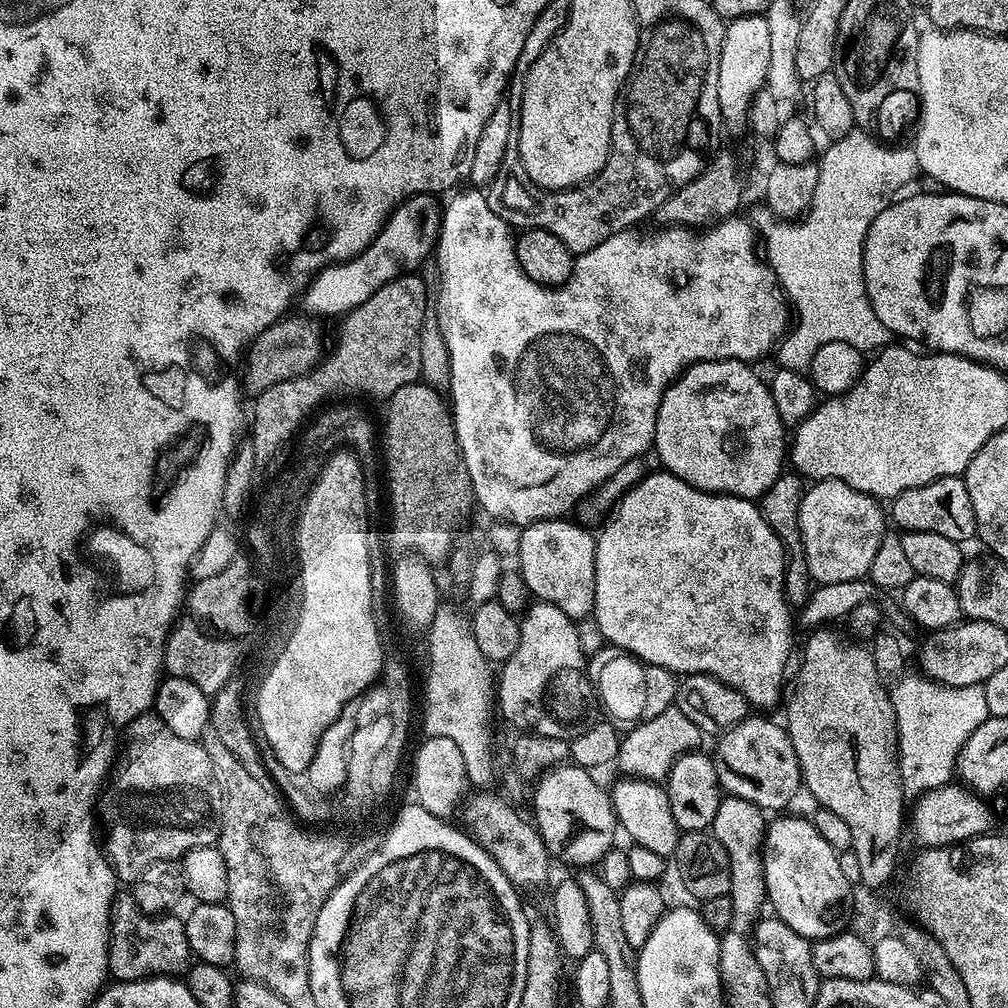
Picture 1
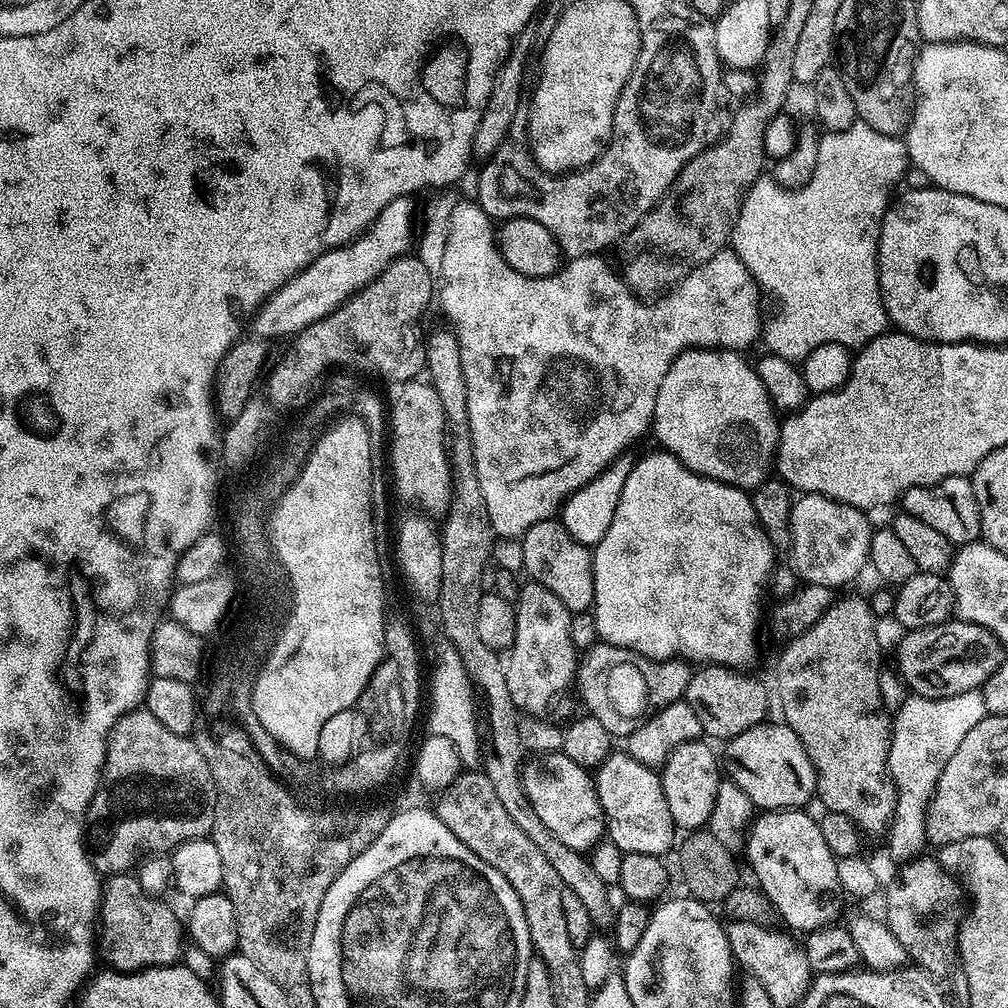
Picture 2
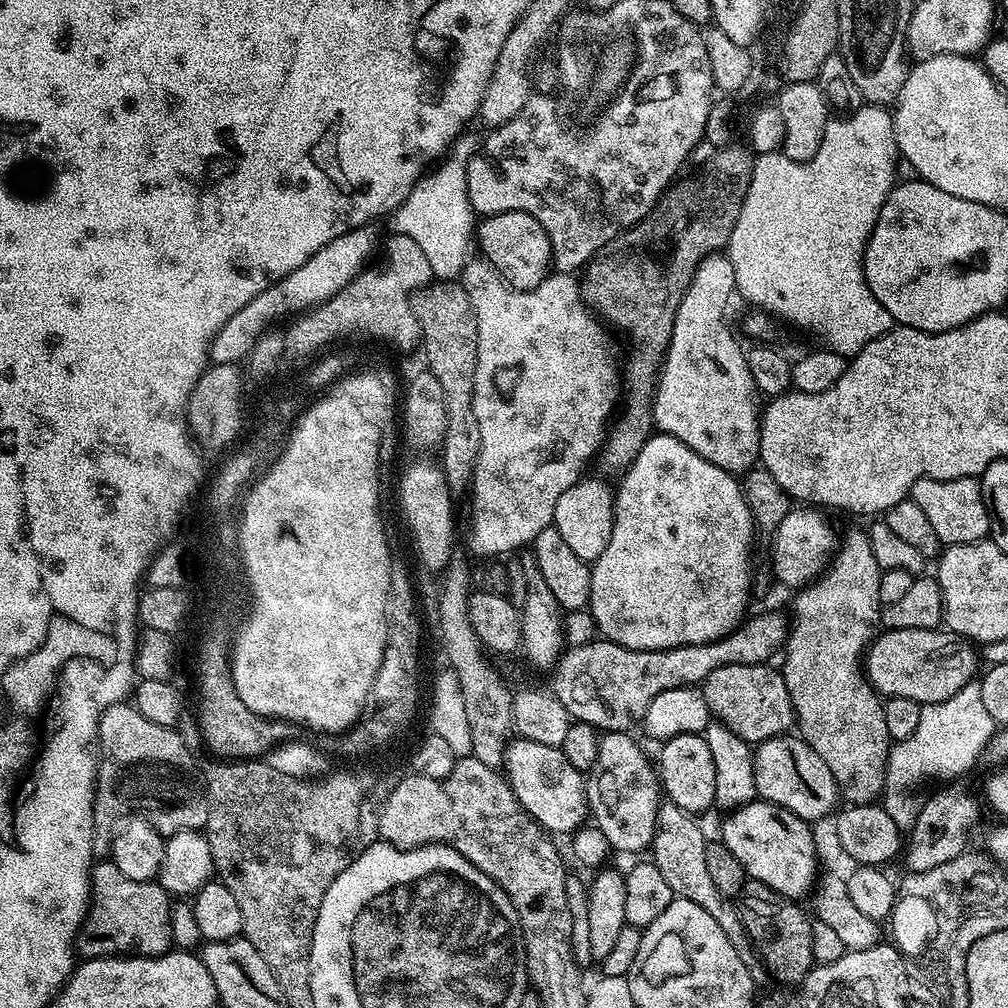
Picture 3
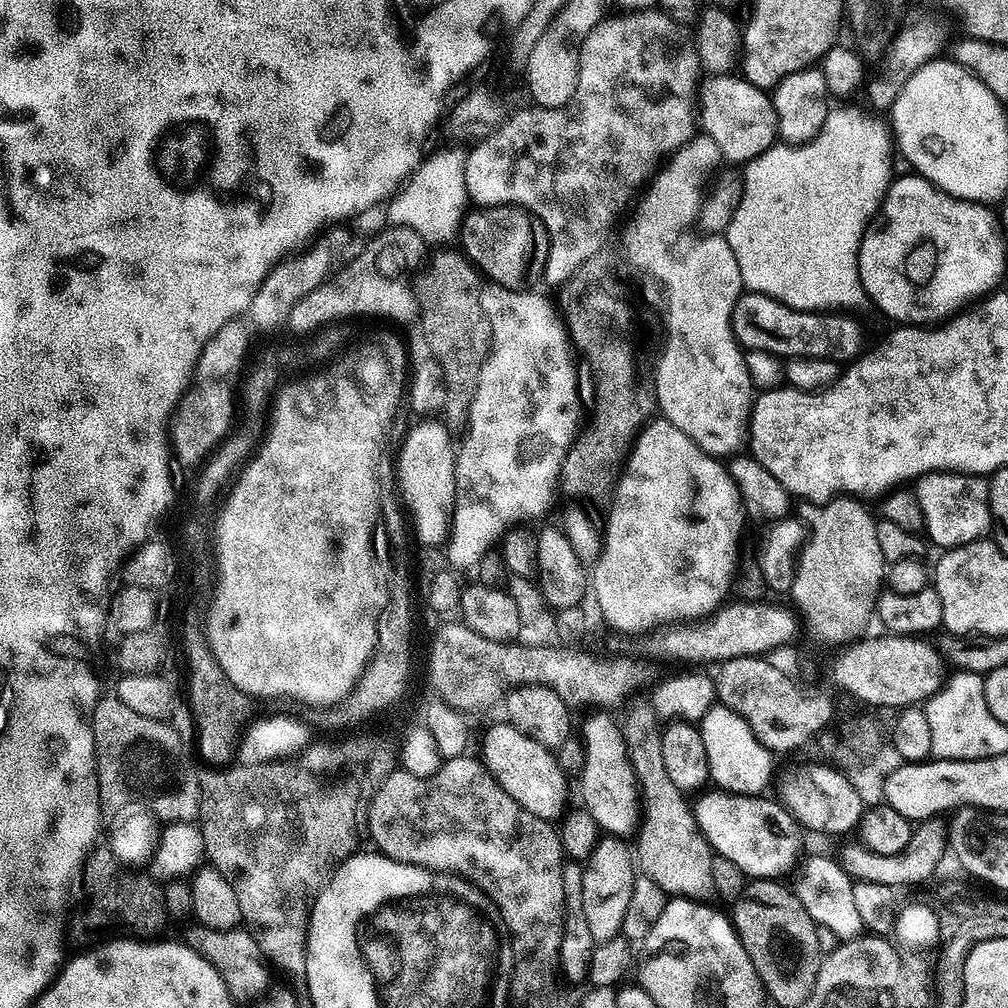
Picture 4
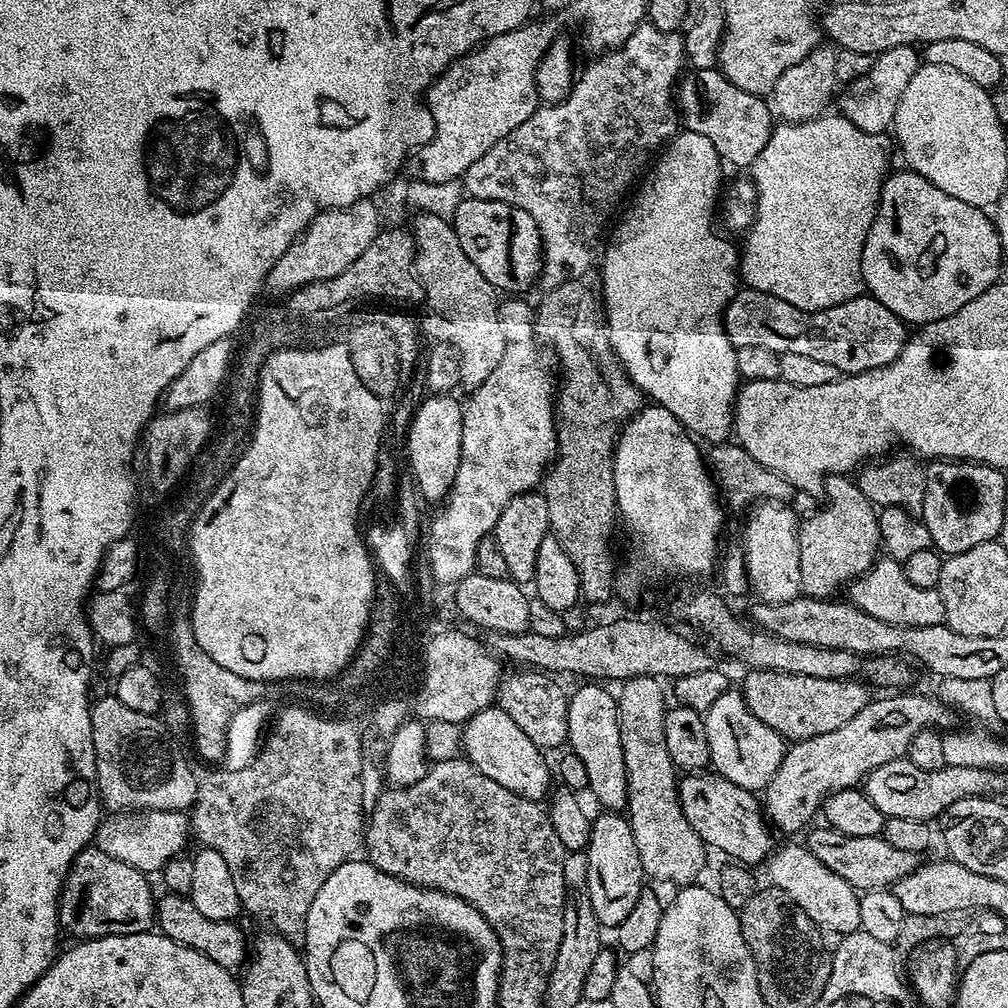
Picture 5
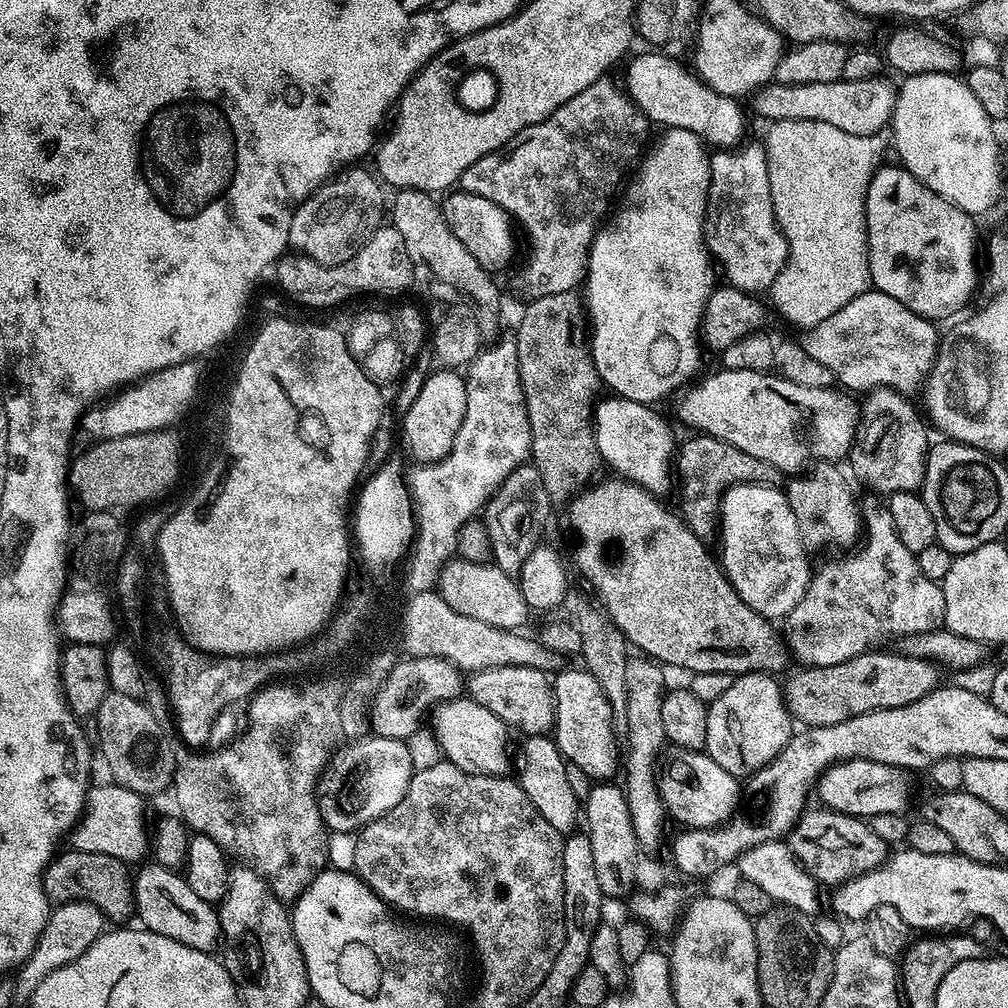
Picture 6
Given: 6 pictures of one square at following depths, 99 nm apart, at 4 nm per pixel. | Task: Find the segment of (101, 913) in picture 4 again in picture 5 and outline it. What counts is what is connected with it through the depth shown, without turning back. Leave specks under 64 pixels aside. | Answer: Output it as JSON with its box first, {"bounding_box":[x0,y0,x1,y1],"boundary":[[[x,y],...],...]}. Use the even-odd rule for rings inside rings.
{"bounding_box":[58,846,157,941],"boundary":[[[95,846],[83,848],[68,867],[68,876],[60,889],[58,920],[70,935],[81,941],[96,940],[99,936],[125,936],[126,934],[142,934],[156,924],[157,893],[152,893],[148,885],[149,877],[139,872],[134,866],[106,854]]]}

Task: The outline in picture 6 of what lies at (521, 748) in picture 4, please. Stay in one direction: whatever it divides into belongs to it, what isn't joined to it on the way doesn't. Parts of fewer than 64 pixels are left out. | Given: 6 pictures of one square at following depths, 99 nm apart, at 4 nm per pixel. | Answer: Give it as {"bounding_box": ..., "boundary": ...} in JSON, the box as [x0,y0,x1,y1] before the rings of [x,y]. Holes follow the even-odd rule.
{"bounding_box":[434,698,510,776],"boundary":[[[457,698],[446,700],[439,705],[435,716],[434,731],[447,763],[458,766],[458,770],[477,772],[483,776],[509,775],[508,735],[510,735],[510,729],[502,722],[502,718],[498,718],[498,714],[490,714],[486,706],[478,706],[478,702],[470,698]]]}

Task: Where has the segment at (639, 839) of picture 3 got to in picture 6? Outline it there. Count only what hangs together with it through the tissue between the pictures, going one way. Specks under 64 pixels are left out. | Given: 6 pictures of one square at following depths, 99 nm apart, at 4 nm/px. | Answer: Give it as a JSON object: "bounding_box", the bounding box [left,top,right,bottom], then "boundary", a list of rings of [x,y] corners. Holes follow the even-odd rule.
{"bounding_box":[554,667,622,782],"boundary":[[[565,667],[554,676],[556,689],[556,726],[554,739],[567,763],[578,766],[594,782],[608,782],[617,775],[622,756],[616,753],[618,729],[612,722],[612,707],[602,694],[602,686],[583,667]]]}

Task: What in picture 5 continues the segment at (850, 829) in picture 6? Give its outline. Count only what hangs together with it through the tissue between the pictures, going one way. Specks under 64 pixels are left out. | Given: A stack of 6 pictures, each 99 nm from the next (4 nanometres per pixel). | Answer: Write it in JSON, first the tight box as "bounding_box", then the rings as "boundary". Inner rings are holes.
{"bounding_box":[806,826,922,890],"boundary":[[[831,826],[816,828],[806,839],[806,847],[826,866],[826,870],[834,870],[838,878],[846,878],[850,886],[857,890],[867,890],[870,888],[891,889],[899,880],[906,878],[916,868],[920,867],[922,860],[915,852],[906,850],[896,850],[890,846],[883,838],[858,838],[850,834],[844,834]]]}

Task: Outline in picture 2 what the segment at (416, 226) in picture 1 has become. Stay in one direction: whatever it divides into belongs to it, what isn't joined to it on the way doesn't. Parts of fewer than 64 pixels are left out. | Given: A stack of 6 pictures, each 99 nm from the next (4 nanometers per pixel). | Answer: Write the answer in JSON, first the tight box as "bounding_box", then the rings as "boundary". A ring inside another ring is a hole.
{"bounding_box":[250,196,418,342],"boundary":[[[410,196],[394,198],[394,202],[390,202],[390,206],[386,206],[386,210],[382,210],[382,214],[378,214],[372,225],[355,240],[322,254],[317,260],[310,262],[306,270],[290,278],[290,282],[283,284],[273,296],[268,297],[266,303],[256,309],[250,320],[251,335],[265,342],[280,340],[283,336],[296,336],[306,330],[306,326],[326,318],[326,314],[342,306],[358,289],[378,278],[378,274],[382,274],[382,270],[386,270],[390,262],[394,262],[399,256],[409,255],[414,244],[412,223],[415,220],[417,223],[418,220],[416,202]]]}

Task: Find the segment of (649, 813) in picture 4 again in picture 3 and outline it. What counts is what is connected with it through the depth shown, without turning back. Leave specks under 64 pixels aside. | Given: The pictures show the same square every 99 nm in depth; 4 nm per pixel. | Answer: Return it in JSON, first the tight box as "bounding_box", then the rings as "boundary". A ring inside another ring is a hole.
{"bounding_box":[650,802,766,982],"boundary":[[[671,802],[661,803],[660,813],[656,819],[656,837],[652,839],[650,845],[650,853],[652,852],[650,860],[662,872],[676,898],[689,900],[702,906],[702,910],[706,910],[706,914],[710,914],[710,918],[714,918],[714,922],[722,926],[722,934],[730,938],[730,946],[738,950],[742,962],[746,962],[750,970],[752,979],[757,982],[763,981],[763,976],[766,976],[766,968],[763,963],[758,962],[752,939],[748,937],[747,930],[742,926],[735,903],[720,893],[718,886],[714,886],[714,882],[710,882],[710,874],[706,871],[708,844],[706,839],[704,840],[703,830],[696,825],[696,820],[695,815],[683,812],[681,808],[674,806]]]}

